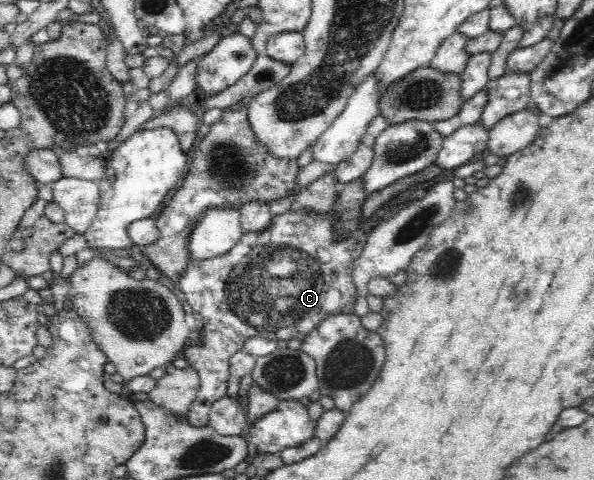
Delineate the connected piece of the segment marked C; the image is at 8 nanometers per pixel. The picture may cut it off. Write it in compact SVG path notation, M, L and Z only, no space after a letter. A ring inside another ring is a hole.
M287 210L274 216L266 229L243 234L228 253L186 265L178 285L194 313L200 313L203 319L203 329L200 332L202 345L187 348L181 354L200 377L196 400L186 415L193 427L198 429L208 425L211 405L228 395L230 359L234 353L244 350L246 339L263 337L277 342L303 340L330 314L354 313L356 297L359 296L353 278L354 262L360 257L370 232L366 233L358 227L347 238L338 240L332 230L336 219L338 216L332 213Z

